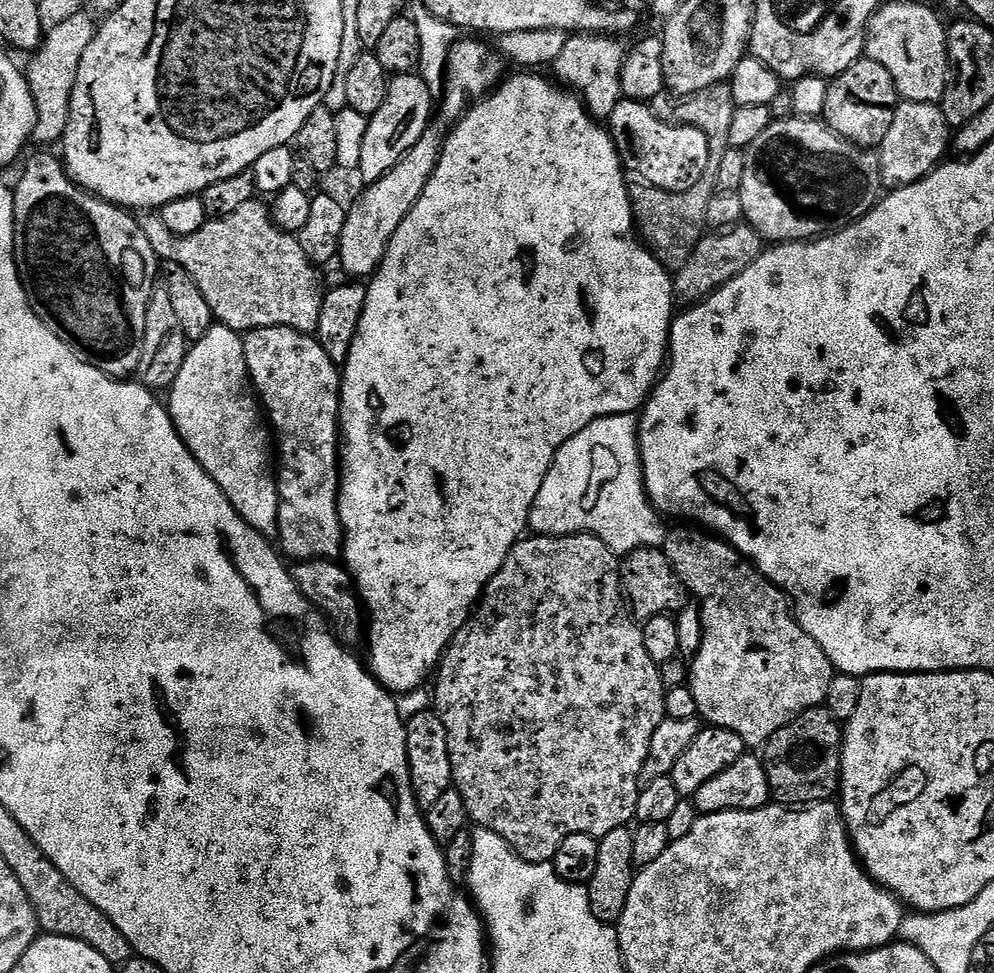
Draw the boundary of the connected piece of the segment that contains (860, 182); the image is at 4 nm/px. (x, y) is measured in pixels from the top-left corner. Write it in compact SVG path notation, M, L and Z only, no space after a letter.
M789 115L789 120L773 119L772 125L743 153L744 173L738 191L744 220L761 238L778 244L794 240L814 240L847 228L876 207L882 196L880 153L842 138L823 119Z

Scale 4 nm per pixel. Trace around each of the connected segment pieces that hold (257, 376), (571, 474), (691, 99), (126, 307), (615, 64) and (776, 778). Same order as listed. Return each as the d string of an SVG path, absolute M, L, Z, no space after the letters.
M256 328L243 337L248 375L252 377L252 386L256 390L267 419L270 421L270 428L274 433L275 443L278 445L278 487L280 490L278 541L280 540L281 544L279 544L279 547L285 557L293 556L293 561L296 562L301 560L330 560L339 557L344 546L344 530L340 527L340 511L338 510L338 498L340 497L340 448L338 445L342 440L340 431L340 382L342 372L338 365L330 362L330 358L324 353L319 342L312 344L312 352L284 352L284 335L286 335L286 332L283 328Z
M635 415L627 416L604 416L601 420L595 420L590 426L586 426L570 442L566 442L556 452L554 462L542 482L542 490L538 490L538 498L534 498L534 506L528 515L528 528L537 536L572 536L575 532L589 532L591 536L597 536L618 558L623 558L629 552L639 548L660 548L664 539L668 537L669 529L664 528L665 521L661 513L657 512L651 500L648 498L648 491L644 488L644 467L640 465L640 442L638 439L638 420Z
M727 83L715 84L706 90L698 90L698 94L681 96L673 99L667 91L658 94L658 98L650 101L650 107L658 118L667 124L689 124L708 135L710 142L710 162L706 166L706 174L698 178L698 186L690 186L685 192L667 192L654 188L651 184L636 182L631 185L632 215L638 236L649 252L656 257L663 268L675 274L682 266L686 266L686 258L694 250L694 246L706 234L706 206L710 206L710 198L718 191L716 175L724 164L724 155L730 152L728 135L730 122L736 113L736 104L732 100L732 89Z
M36 150L28 160L28 165L24 168L24 173L20 176L20 181L14 184L12 201L14 202L14 254L16 255L16 269L20 275L20 280L24 283L24 289L28 295L28 301L32 307L32 312L38 314L38 318L45 326L55 334L60 341L82 362L102 370L106 375L113 378L128 378L135 373L138 366L138 358L142 358L142 338L146 330L146 310L148 305L153 303L152 296L152 275L158 272L158 257L150 246L146 234L140 229L139 219L131 211L117 208L115 204L108 204L101 200L99 196L92 195L72 183L59 155L51 156L51 151Z
M572 34L569 35L562 54L558 54L554 65L555 79L563 87L575 90L582 97L587 109L604 122L610 114L614 114L614 106L622 98L622 64L624 62L625 45L620 45L612 34Z
M827 707L806 710L801 716L794 718L786 726L782 726L782 730L774 733L762 748L766 778L770 778L770 790L773 797L784 806L807 806L831 801L840 790L843 749L844 734L841 721L833 718Z

